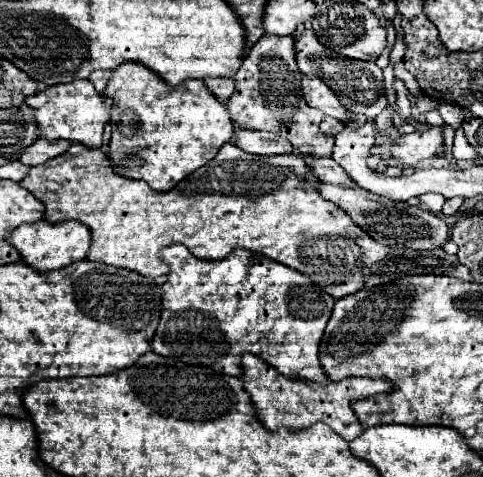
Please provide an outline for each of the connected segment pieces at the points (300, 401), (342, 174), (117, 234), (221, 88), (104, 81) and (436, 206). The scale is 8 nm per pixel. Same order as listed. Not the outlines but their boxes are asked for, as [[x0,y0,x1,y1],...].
[[241,354,393,442],[305,156,357,188],[19,142,389,300],[205,78,235,100],[89,70,113,92],[421,194,443,212]]

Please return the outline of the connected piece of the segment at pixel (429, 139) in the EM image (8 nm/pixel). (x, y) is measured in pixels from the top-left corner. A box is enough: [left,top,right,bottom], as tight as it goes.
[391,124,443,166]

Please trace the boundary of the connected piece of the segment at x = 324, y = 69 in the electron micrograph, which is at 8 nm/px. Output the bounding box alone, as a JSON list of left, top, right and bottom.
[295,30,387,120]

